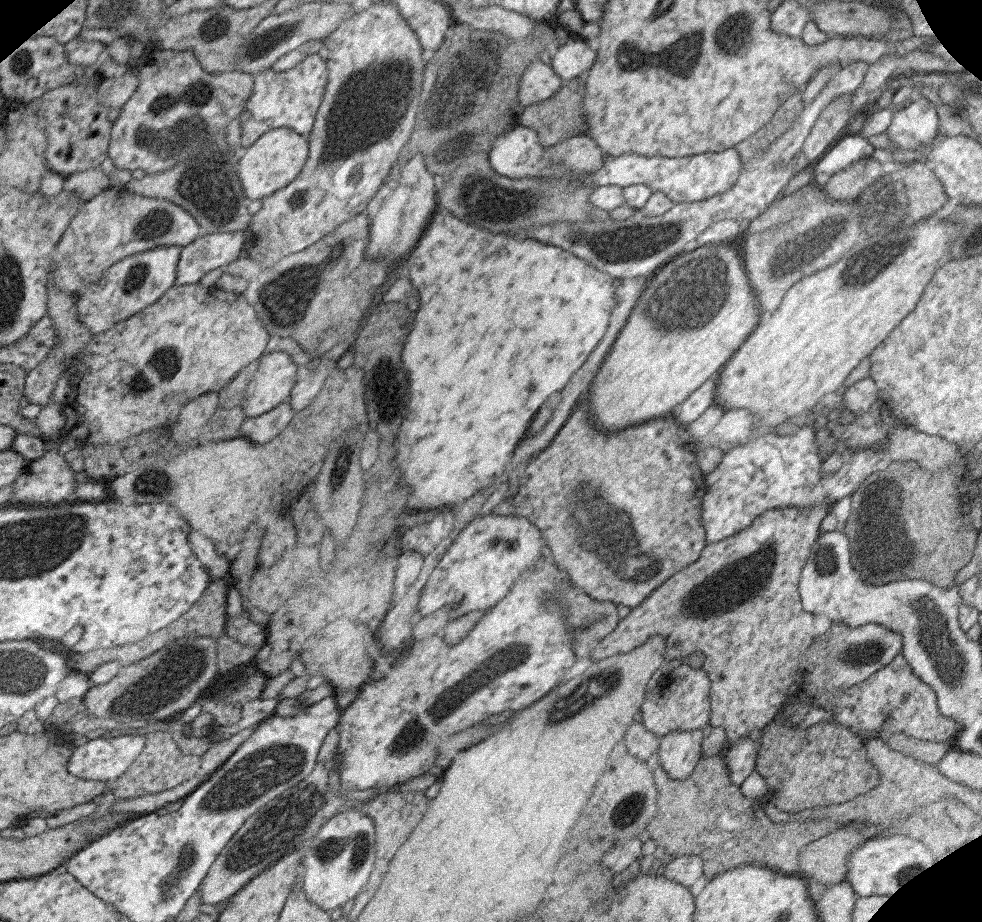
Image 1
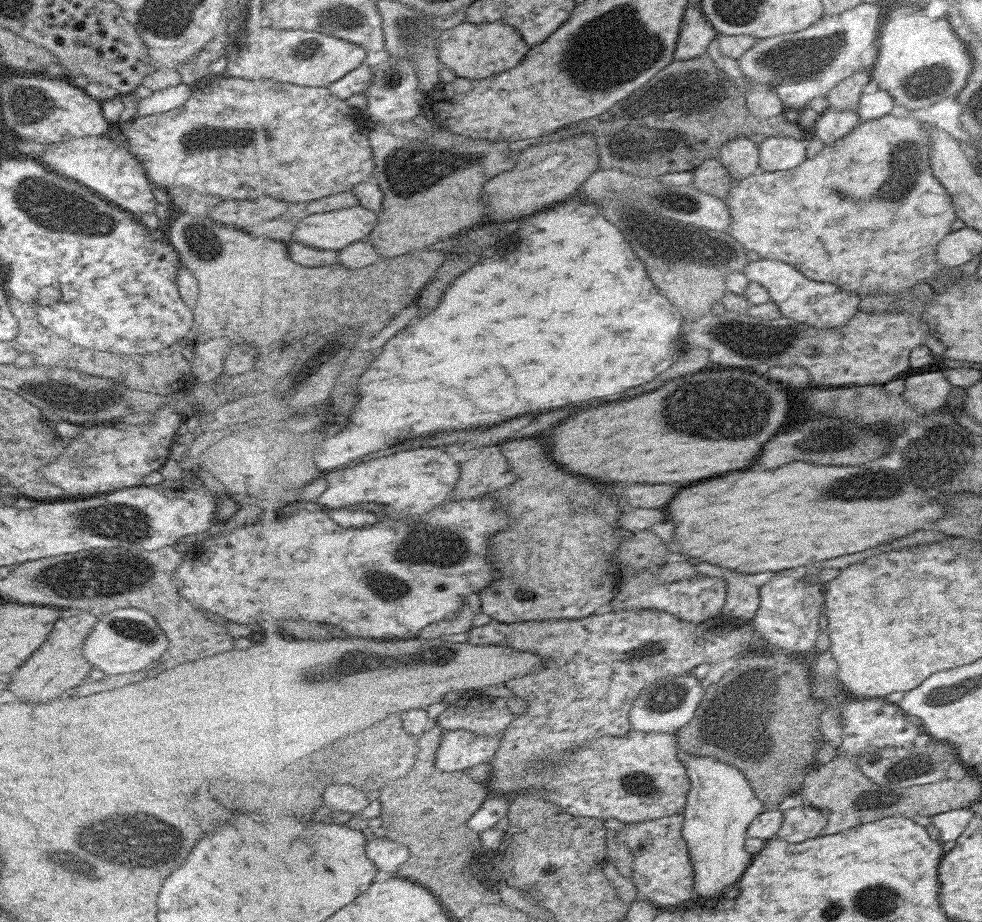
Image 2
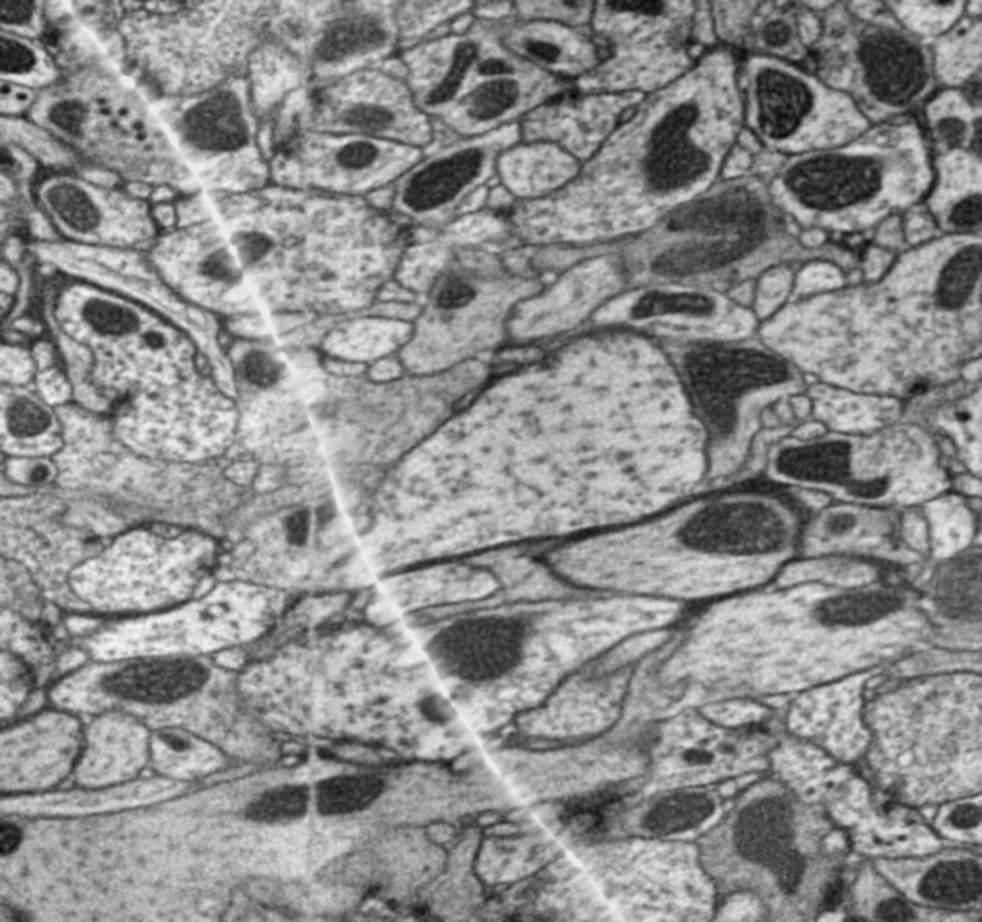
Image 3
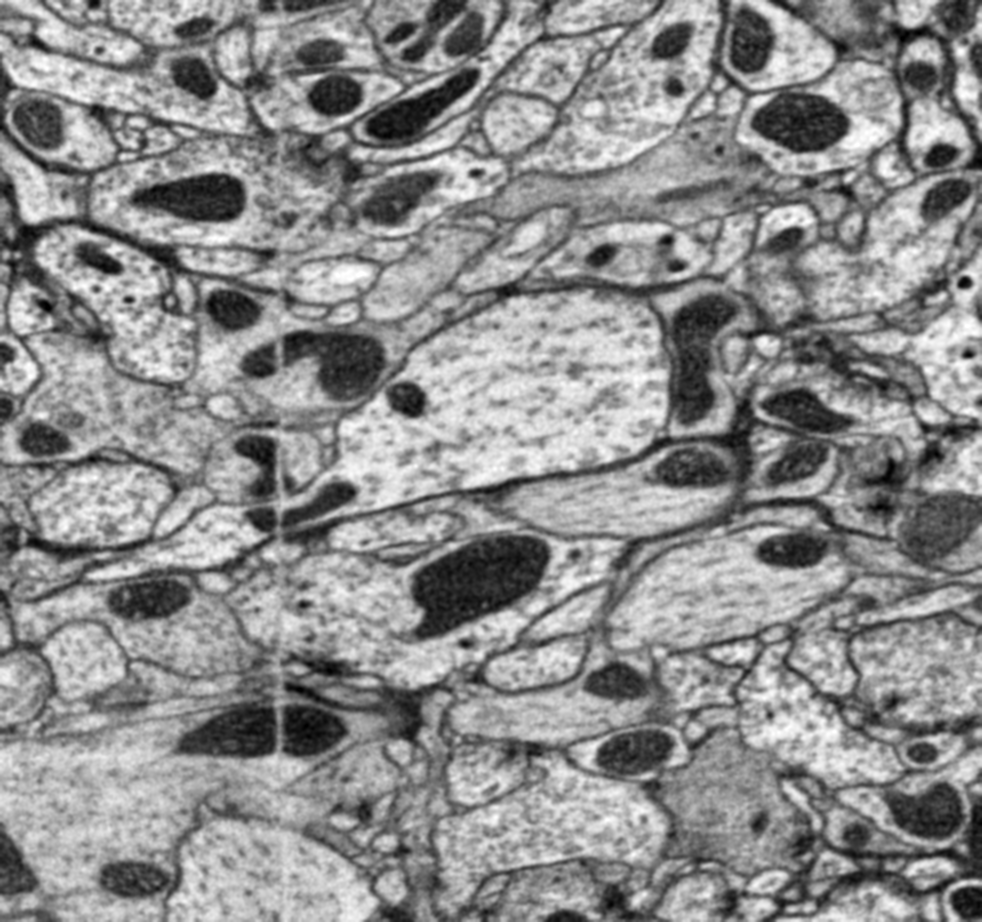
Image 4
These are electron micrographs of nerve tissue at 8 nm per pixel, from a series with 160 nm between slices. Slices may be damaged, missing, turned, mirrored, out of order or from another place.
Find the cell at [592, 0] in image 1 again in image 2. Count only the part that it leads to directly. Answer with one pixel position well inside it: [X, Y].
[833, 126]

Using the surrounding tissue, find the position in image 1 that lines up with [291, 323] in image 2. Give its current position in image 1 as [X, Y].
[287, 501]

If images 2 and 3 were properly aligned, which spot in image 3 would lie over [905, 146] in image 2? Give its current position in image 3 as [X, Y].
[951, 266]

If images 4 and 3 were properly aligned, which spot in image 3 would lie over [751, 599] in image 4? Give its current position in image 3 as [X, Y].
[776, 662]

